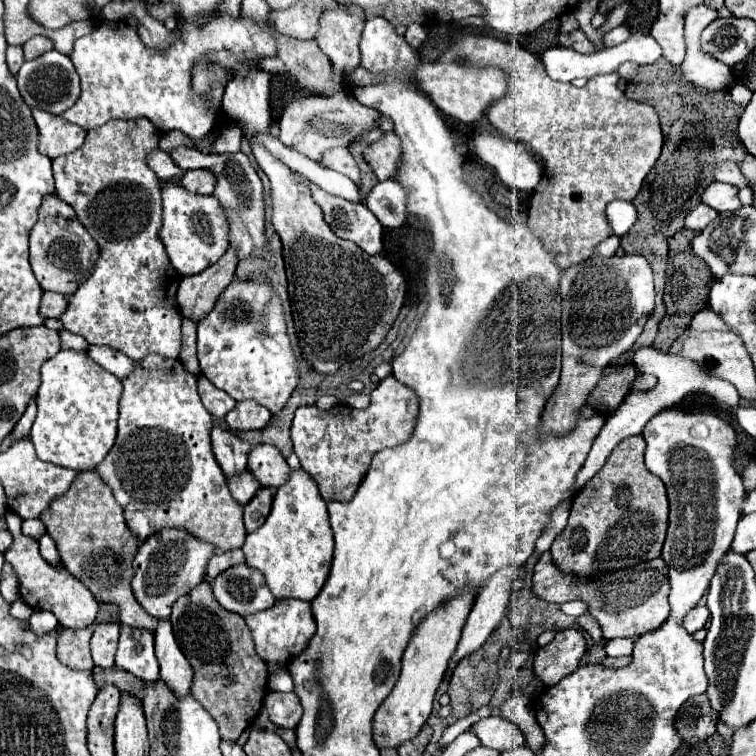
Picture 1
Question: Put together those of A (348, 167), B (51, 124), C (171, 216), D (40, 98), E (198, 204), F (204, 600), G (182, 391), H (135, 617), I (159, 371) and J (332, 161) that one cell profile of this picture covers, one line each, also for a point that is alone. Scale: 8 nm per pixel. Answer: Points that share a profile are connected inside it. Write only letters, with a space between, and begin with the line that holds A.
A J
B
C E
D
F
G I
H

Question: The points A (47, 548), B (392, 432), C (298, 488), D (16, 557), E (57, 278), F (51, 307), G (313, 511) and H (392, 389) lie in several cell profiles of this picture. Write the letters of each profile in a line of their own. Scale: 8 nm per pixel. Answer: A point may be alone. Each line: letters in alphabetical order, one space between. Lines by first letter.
A
B H
C G
D
E
F

